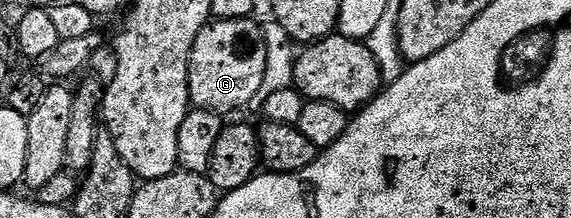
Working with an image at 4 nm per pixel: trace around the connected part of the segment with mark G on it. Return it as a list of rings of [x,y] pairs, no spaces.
[[[257,20],[216,21],[203,27],[190,52],[190,99],[194,109],[207,109],[210,113],[227,115],[233,109],[242,109],[254,96],[262,92],[268,51],[265,47],[263,26]]]

